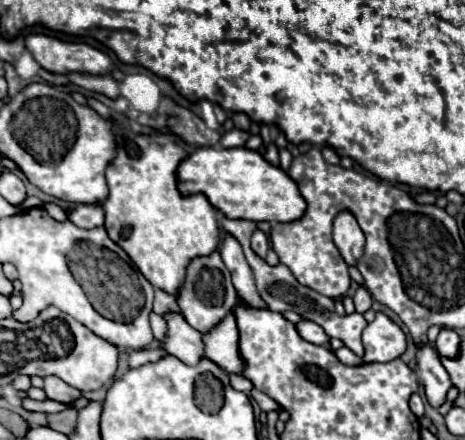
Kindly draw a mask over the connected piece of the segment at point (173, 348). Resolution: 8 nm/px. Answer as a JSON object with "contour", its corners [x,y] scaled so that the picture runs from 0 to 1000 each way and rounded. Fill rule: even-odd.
{"contour":[[[363,714],[355,718],[355,727],[363,741],[363,755],[359,755],[359,777],[351,777],[346,791],[355,791],[368,809],[385,814],[406,832],[419,832],[432,814],[441,814],[432,755],[406,741],[389,714]]]}

